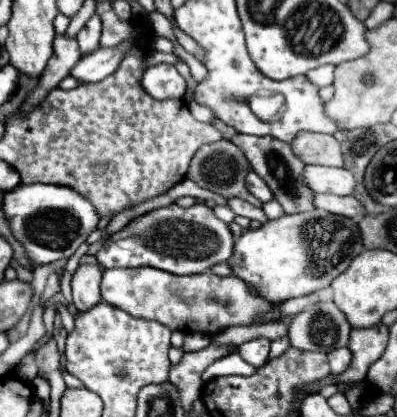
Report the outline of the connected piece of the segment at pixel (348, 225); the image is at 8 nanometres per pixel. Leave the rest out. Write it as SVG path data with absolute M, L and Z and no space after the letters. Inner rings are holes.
M324 210L284 214L260 228L248 228L236 238L234 254L228 260L232 274L250 286L254 296L272 304L318 292L342 274L352 258L364 250L356 224L346 216Z

